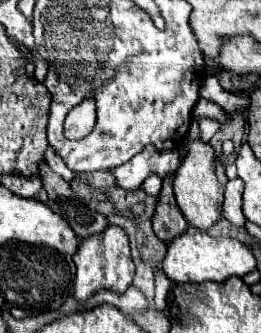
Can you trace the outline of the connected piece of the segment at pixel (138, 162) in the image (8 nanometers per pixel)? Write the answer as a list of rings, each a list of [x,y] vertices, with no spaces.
[[[147,148],[145,152],[137,154],[125,166],[117,166],[113,170],[113,176],[117,178],[117,184],[125,190],[137,190],[143,180],[155,172],[159,176],[167,176],[179,168],[179,152],[157,152]]]

